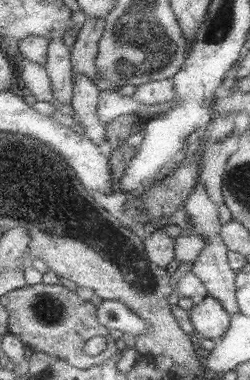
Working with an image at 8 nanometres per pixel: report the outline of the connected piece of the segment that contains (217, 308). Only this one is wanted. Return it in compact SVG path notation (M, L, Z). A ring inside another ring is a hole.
M211 295L194 305L189 312L199 338L221 339L231 327L231 314L221 301Z

